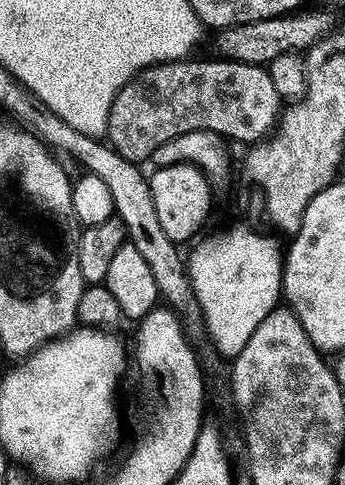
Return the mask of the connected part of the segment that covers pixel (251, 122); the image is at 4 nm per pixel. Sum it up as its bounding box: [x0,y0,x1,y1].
[106,59,284,163]

